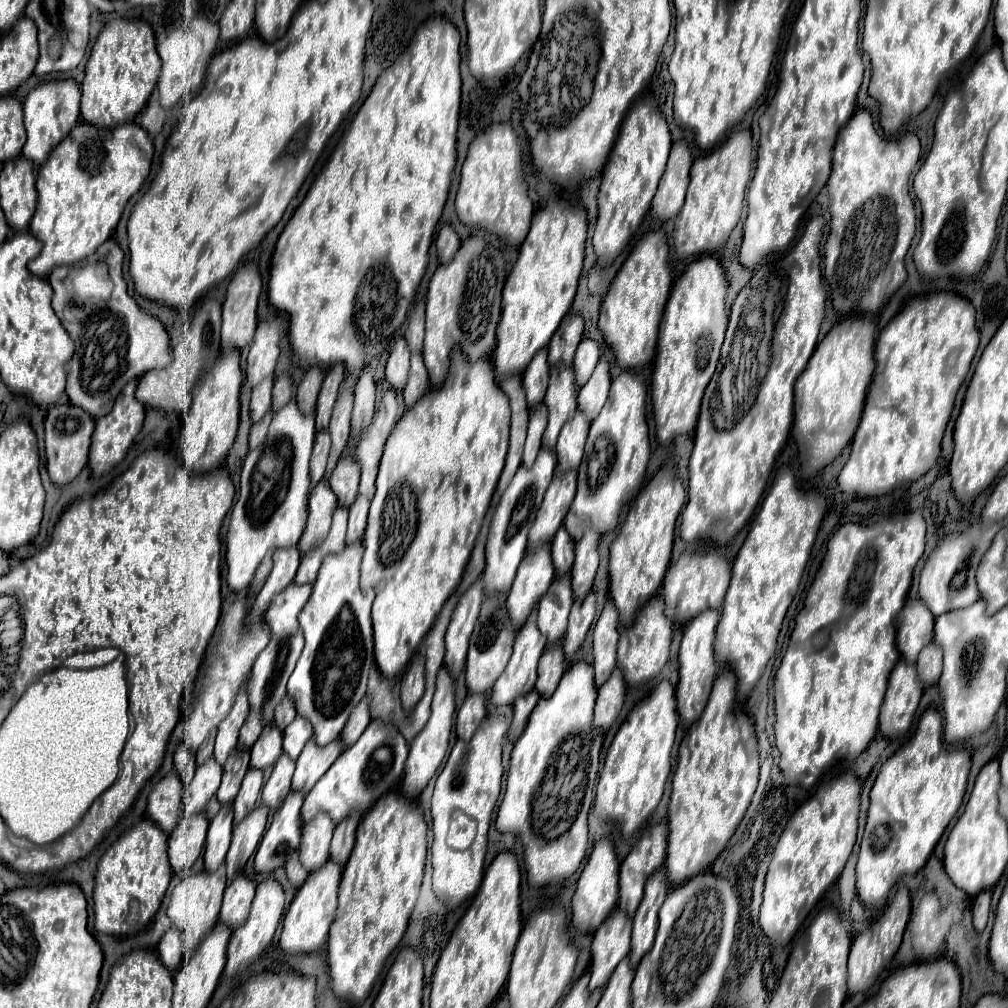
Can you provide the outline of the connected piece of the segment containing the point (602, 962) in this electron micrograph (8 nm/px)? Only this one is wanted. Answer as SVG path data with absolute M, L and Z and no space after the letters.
M615 909L605 923L595 931L591 943L591 991L603 989L619 965L631 951L631 919L621 911Z

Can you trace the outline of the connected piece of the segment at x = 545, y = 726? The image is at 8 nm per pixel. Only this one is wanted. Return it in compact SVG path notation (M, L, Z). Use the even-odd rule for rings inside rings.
M577 661L567 669L567 675L563 675L555 695L541 697L535 705L535 711L531 713L531 719L523 731L523 735L517 739L513 753L511 753L511 767L507 775L507 789L505 797L497 811L497 829L501 833L525 833L525 829L519 827L519 811L531 811L533 795L543 781L543 771L547 767L547 755L567 739L567 735L581 735L593 733L593 707L595 707L597 687L593 683L593 667L585 661Z

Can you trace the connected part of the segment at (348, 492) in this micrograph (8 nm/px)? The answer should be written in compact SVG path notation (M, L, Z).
M343 457L329 479L329 485L335 491L341 507L351 507L351 503L355 501L359 479L361 479L359 463L355 463L353 457Z

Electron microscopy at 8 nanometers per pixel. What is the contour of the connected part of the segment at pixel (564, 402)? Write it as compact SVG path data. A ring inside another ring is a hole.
M557 365L555 369L551 369L545 405L549 409L549 423L543 435L543 447L551 447L553 451L563 423L567 423L567 419L571 419L571 415L575 415L577 411L577 389L571 367Z

